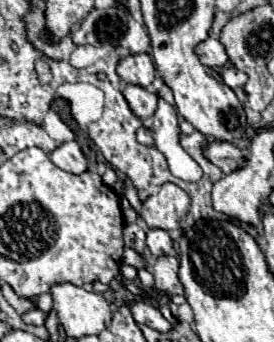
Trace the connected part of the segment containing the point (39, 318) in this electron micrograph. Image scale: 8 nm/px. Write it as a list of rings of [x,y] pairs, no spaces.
[[[33,308],[33,310],[29,310],[29,312],[25,312],[21,318],[23,318],[23,322],[25,324],[33,324],[33,326],[43,326],[45,324],[45,320],[47,320],[47,312],[43,312],[43,310],[39,310],[39,308]]]

